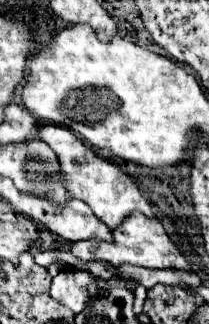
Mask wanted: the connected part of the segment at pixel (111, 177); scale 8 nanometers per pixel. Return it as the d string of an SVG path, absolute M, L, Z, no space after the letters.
M38 123L38 133L32 139L44 141L52 147L52 151L58 155L58 161L60 161L60 179L64 181L66 191L74 199L84 201L94 211L94 215L102 223L106 223L110 229L120 225L120 221L124 221L124 217L128 217L128 213L132 213L132 211L142 211L148 217L154 215L150 203L144 199L142 191L136 187L132 177L122 173L120 167L98 157L70 129L58 127L52 123Z

